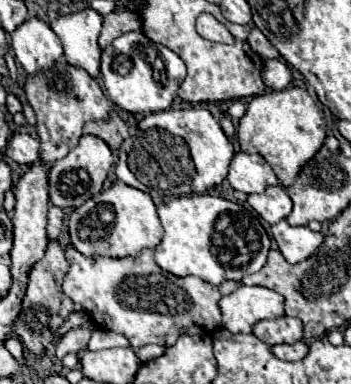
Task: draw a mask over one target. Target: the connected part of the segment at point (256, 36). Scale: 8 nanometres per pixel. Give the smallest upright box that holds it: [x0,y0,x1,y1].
[248,28,280,58]

